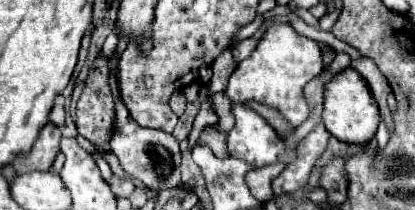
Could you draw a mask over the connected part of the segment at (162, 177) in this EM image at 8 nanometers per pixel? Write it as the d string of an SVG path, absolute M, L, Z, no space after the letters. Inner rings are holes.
M115 51L111 53L111 95L115 101L115 129L113 129L113 137L111 137L111 149L113 153L119 157L123 171L129 171L127 175L139 179L141 183L147 183L147 187L151 187L153 191L161 191L161 187L173 189L177 187L177 183L181 183L181 153L179 153L179 143L175 141L173 135L163 133L159 129L145 129L141 125L137 125L131 117L129 117L129 109L125 107L123 99L121 99L121 91L117 85L117 57ZM167 183L167 185L163 185Z

